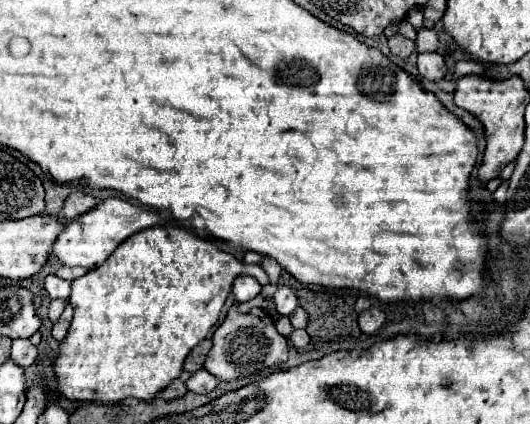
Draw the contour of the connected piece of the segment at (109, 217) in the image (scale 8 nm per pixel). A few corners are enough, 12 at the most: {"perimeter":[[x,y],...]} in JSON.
{"perimeter":[[107,198],[69,220],[51,258],[101,266],[131,234],[159,212]]}

